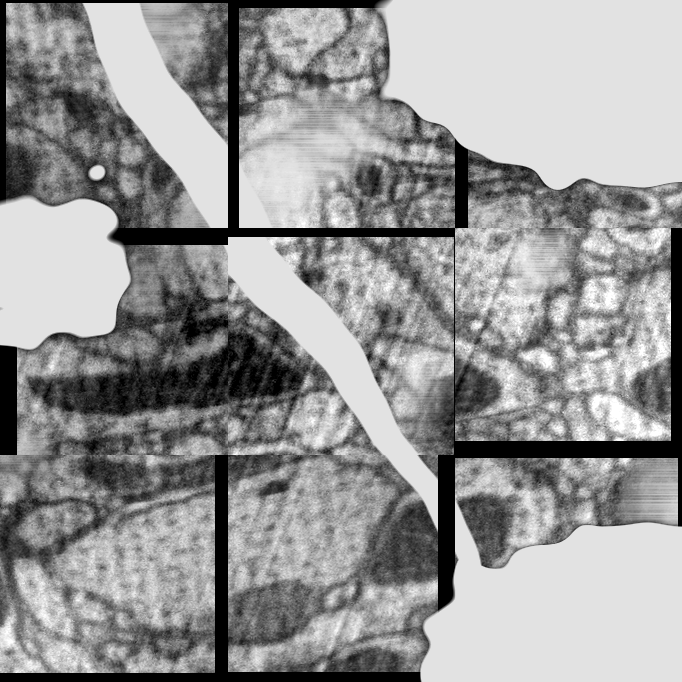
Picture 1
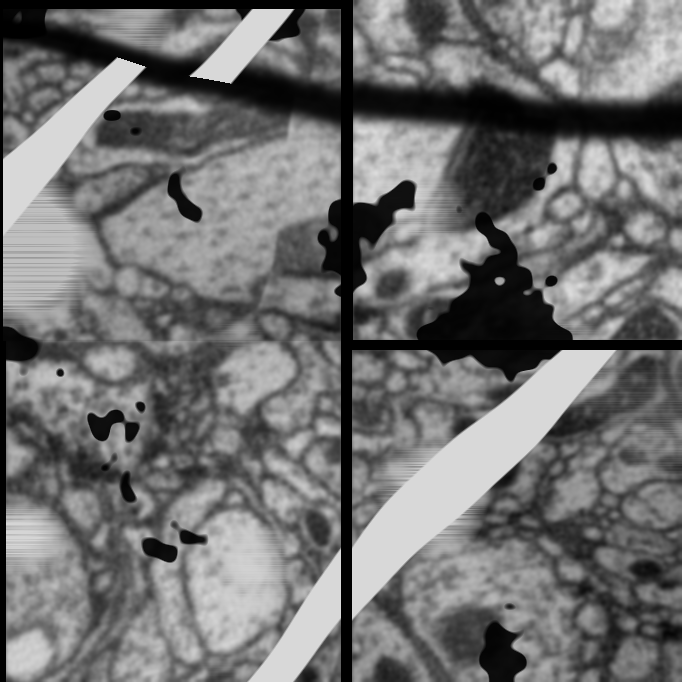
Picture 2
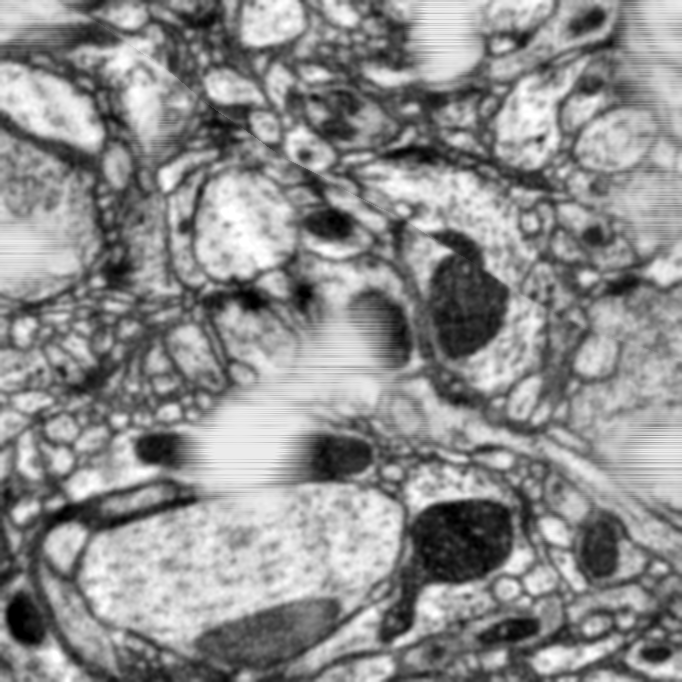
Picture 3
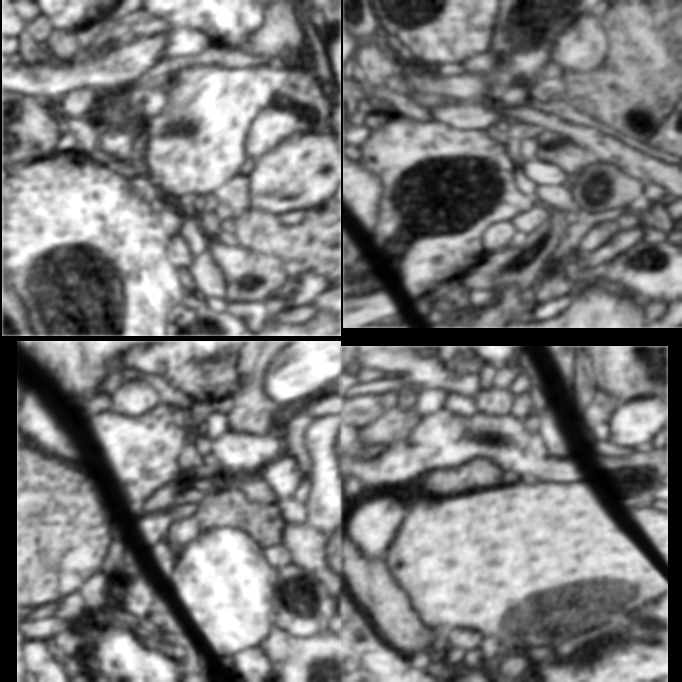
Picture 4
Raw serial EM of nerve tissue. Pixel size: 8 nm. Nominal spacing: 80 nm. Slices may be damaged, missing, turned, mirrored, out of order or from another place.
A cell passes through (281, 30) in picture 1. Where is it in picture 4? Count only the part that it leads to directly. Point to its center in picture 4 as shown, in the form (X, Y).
(312, 363)

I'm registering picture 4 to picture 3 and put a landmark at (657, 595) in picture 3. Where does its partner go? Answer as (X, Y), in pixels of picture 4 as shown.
(662, 208)

